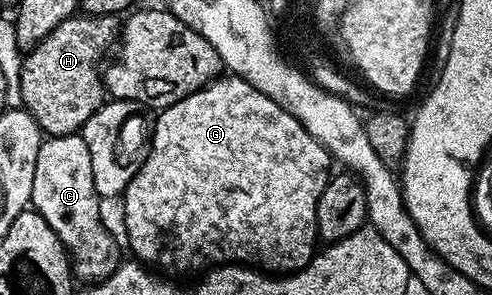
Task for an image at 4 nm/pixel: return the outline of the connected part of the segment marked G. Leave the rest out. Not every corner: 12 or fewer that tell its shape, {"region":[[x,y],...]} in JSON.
{"region":[[238,76],[125,186],[143,264],[300,269],[329,155]]}

